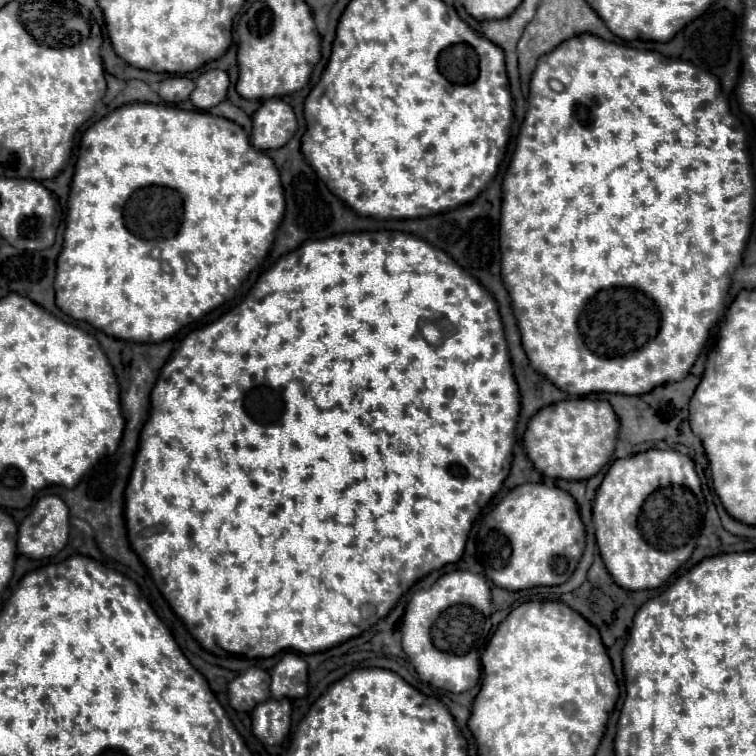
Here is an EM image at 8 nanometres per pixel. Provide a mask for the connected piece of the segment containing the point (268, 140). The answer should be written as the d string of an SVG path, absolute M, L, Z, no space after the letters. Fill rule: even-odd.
M268 99L252 117L252 145L254 149L278 149L284 147L296 133L298 123L292 107L282 99Z

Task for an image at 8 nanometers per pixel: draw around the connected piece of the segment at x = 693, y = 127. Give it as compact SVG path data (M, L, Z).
M580 35L538 59L530 81L530 107L518 135L518 147L504 179L500 217L501 273L518 319L522 347L532 369L548 377L570 395L620 393L644 395L654 387L682 381L708 340L716 340L720 311L730 287L730 277L742 261L750 233L754 205L754 177L744 151L746 133L732 117L714 75L682 59L670 59L658 51L646 51L606 43L592 35Z

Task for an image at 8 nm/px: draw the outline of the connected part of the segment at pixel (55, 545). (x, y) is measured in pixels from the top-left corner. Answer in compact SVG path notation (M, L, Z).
M44 495L20 523L18 551L30 559L58 555L68 541L68 507L58 495Z

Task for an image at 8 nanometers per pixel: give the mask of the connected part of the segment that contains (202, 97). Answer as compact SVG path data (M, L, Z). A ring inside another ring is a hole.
M210 69L204 71L198 79L196 79L196 87L190 95L190 101L194 103L196 109L200 111L208 111L212 107L216 107L220 101L226 99L226 91L228 91L230 79L224 71L220 69Z

